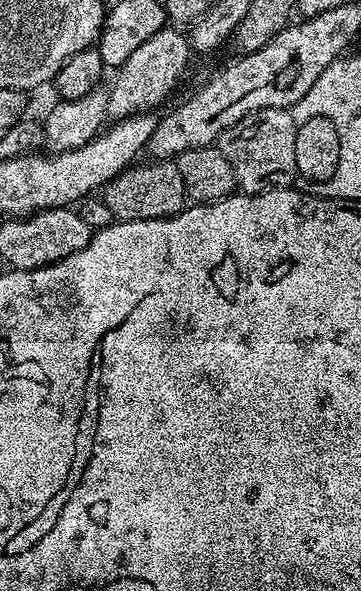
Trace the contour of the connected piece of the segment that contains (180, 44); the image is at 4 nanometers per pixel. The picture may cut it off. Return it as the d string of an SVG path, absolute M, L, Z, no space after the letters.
M173 26L160 28L139 50L135 50L116 69L113 85L108 85L109 101L107 102L107 117L110 121L118 122L126 117L136 117L153 107L172 90L177 79L185 72L191 57L190 37L184 31Z

